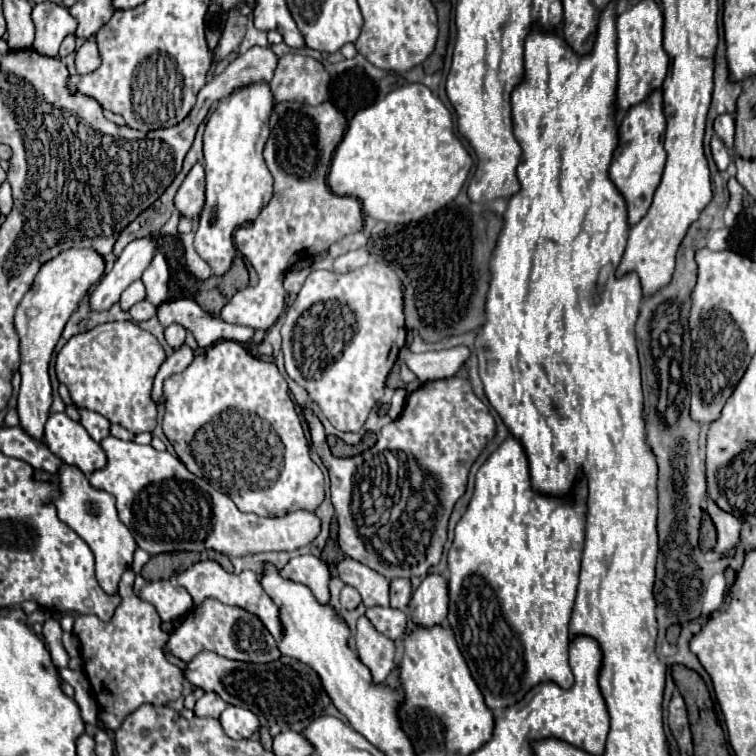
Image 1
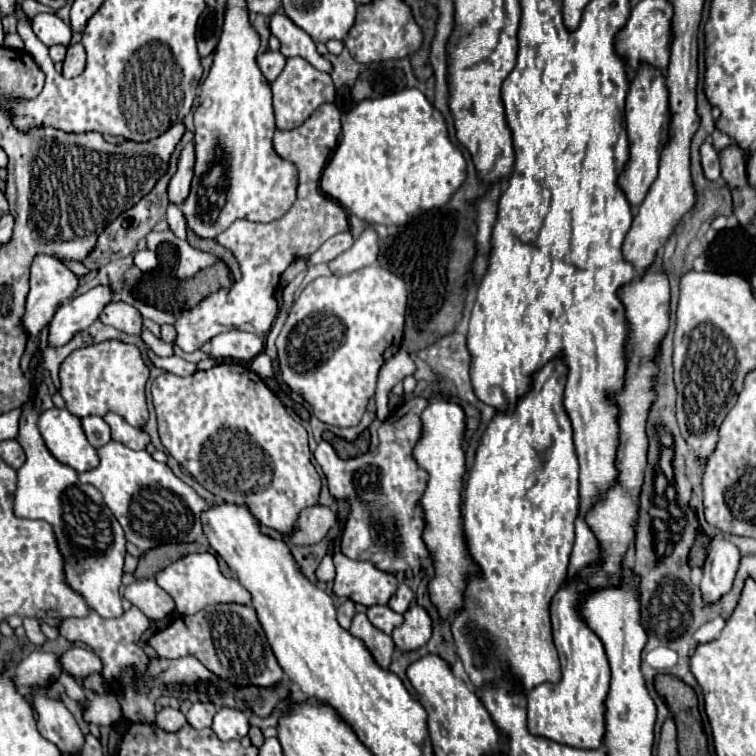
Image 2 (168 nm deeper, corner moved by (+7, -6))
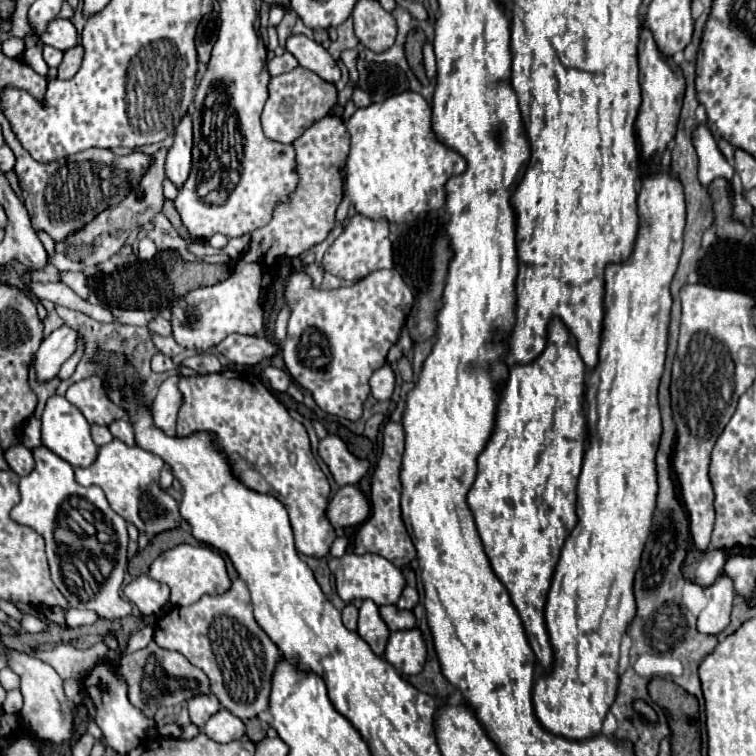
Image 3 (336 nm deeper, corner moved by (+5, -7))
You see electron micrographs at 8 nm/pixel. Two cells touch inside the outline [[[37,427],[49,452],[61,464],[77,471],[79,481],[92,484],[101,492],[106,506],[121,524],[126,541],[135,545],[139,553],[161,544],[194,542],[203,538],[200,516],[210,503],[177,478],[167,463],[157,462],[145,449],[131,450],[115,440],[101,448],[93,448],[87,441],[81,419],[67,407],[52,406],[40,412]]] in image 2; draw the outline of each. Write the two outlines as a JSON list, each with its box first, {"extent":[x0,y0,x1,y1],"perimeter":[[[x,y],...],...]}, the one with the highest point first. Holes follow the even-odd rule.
[{"extent":[37,406,99,473],"perimeter":[[[52,406],[40,412],[37,427],[45,446],[61,464],[71,466],[78,473],[99,466],[97,449],[87,441],[81,419],[67,407]]]},{"extent":[78,440,210,553],"perimeter":[[[115,440],[98,448],[97,455],[99,466],[78,473],[79,481],[92,484],[101,492],[106,506],[121,524],[126,541],[135,545],[139,553],[161,544],[194,542],[203,538],[200,516],[210,503],[177,478],[167,463],[157,462],[145,449],[131,450]]]}]

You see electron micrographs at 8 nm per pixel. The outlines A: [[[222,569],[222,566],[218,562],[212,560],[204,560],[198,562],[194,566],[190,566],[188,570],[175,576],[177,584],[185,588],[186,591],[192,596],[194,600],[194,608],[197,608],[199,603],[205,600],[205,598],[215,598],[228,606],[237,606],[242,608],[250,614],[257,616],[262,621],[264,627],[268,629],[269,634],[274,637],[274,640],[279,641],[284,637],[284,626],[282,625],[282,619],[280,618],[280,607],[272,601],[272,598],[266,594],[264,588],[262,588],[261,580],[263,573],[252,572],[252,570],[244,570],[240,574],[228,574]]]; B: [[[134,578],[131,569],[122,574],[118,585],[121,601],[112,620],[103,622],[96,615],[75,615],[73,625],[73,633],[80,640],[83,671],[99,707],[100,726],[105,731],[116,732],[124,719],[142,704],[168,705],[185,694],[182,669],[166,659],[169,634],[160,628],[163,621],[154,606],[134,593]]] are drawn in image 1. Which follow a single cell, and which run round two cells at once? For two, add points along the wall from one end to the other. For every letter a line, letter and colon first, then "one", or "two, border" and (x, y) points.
A: one
B: one

